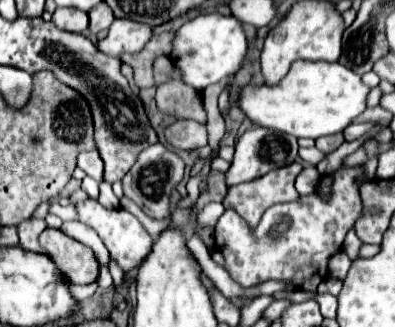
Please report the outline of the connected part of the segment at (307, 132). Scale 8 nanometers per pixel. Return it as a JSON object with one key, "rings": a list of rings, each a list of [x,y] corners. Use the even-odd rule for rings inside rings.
{"rings":[[[296,60],[276,86],[246,86],[240,92],[240,108],[264,128],[274,128],[296,138],[320,138],[344,132],[350,122],[366,110],[370,86],[354,70],[340,62]]]}

